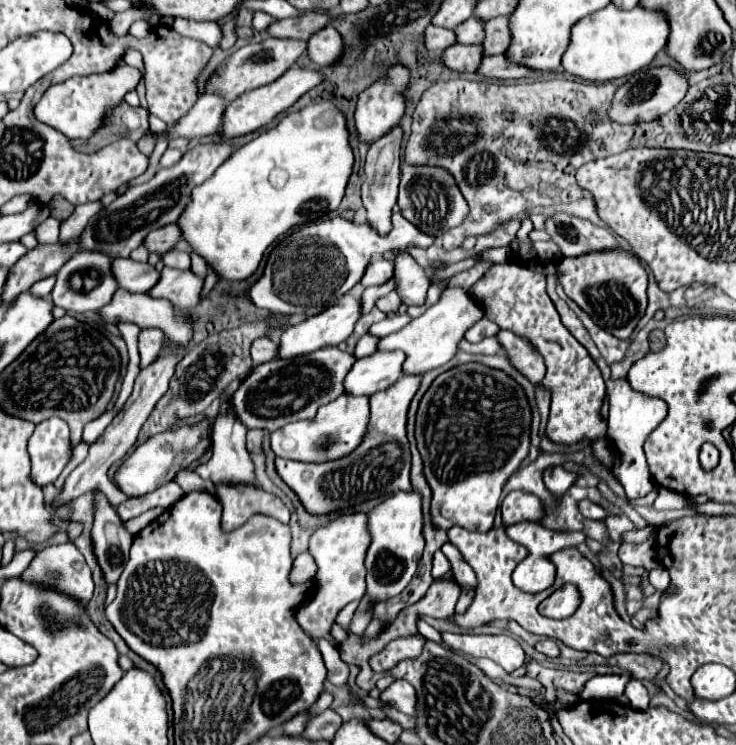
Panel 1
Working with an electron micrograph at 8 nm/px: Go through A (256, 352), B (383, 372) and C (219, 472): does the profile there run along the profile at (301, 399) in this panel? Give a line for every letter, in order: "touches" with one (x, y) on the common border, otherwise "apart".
A: touches (263, 362)
B: touches (345, 376)
C: touches (237, 413)

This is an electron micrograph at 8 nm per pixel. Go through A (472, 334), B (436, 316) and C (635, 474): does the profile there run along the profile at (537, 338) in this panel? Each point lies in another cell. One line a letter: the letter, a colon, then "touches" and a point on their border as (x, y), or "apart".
A: touches (492, 321)
B: touches (475, 302)
C: touches (608, 427)

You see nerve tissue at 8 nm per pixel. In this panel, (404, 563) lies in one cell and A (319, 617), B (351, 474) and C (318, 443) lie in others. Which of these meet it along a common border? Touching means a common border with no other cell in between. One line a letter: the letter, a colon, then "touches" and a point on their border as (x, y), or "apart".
A: touches (366, 554)
B: touches (402, 490)
C: apart

